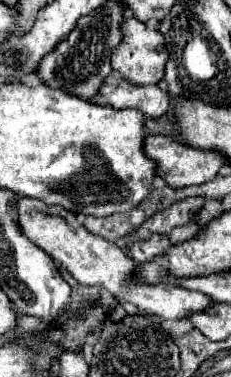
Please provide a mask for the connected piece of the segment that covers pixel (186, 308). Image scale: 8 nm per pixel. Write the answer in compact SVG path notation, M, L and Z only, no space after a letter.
M20 197L16 205L18 205L18 223L24 235L40 249L44 249L56 261L56 265L66 269L78 283L102 287L120 303L136 305L140 313L158 315L170 321L180 321L190 317L192 313L206 311L206 307L212 307L214 301L200 291L188 291L174 283L148 285L134 281L132 279L134 261L128 259L116 243L110 243L86 231L84 225L76 221L76 215L72 211L66 211L64 207L50 207L40 199L26 199L26 197Z

